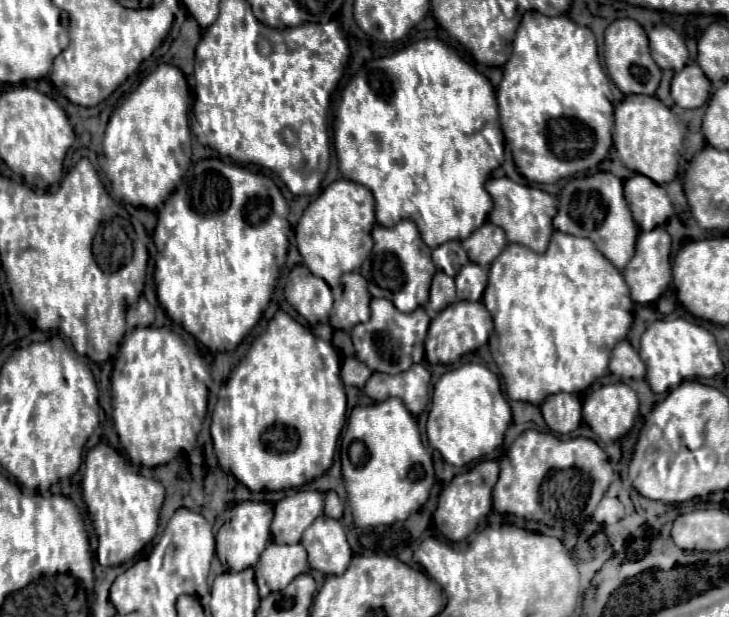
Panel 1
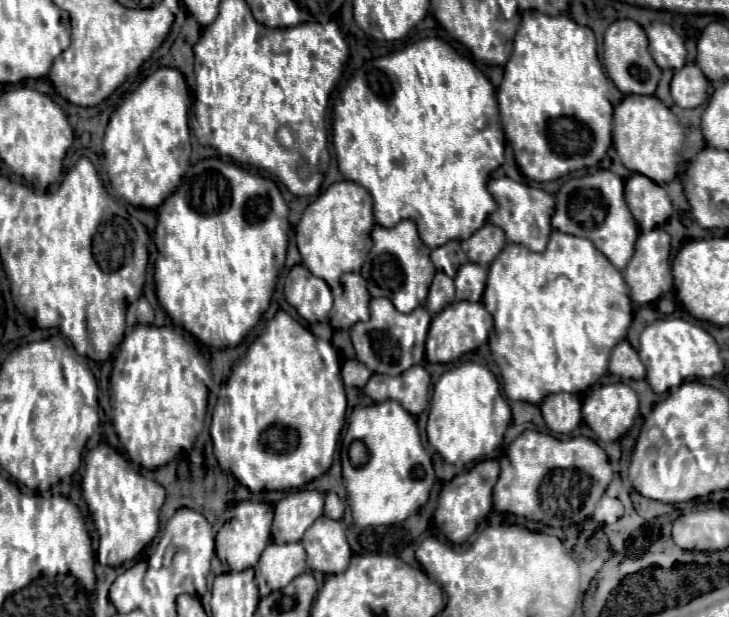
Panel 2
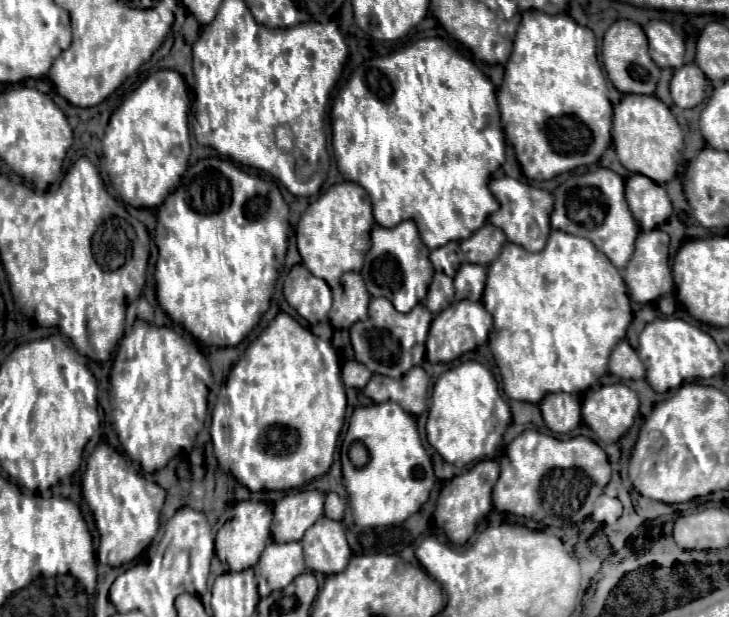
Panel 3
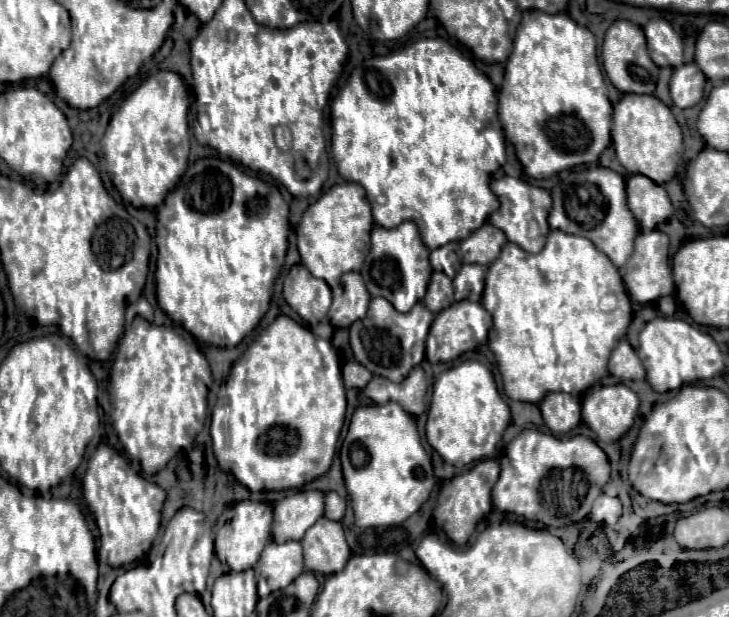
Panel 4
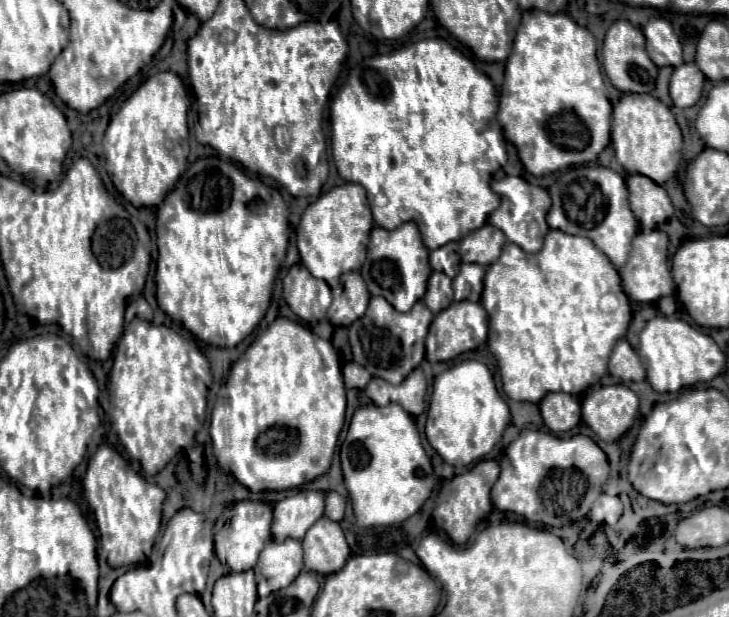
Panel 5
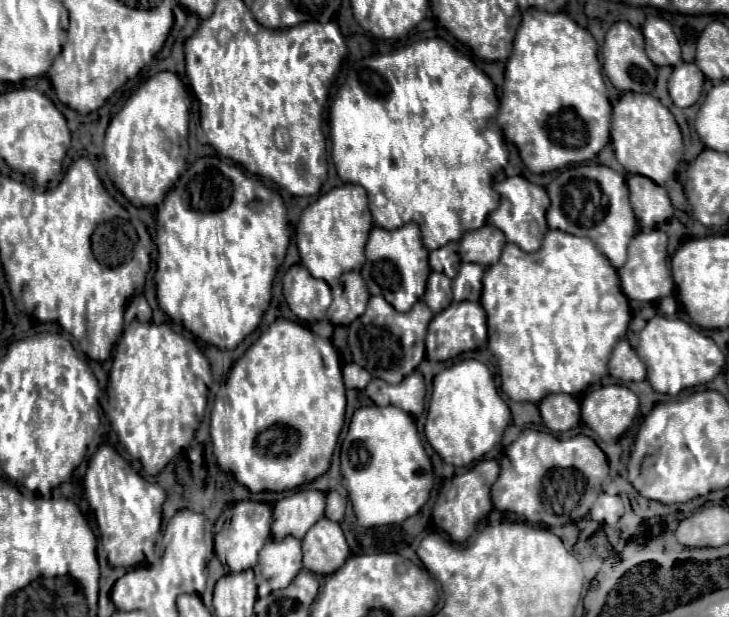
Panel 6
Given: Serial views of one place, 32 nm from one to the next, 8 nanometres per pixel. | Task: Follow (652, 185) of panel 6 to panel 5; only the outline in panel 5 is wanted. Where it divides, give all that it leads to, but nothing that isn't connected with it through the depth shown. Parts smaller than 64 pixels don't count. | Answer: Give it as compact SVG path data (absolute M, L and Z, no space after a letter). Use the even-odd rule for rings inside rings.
M632 174L626 178L630 192L630 208L642 228L652 230L674 214L674 206L662 186L648 180L642 174Z

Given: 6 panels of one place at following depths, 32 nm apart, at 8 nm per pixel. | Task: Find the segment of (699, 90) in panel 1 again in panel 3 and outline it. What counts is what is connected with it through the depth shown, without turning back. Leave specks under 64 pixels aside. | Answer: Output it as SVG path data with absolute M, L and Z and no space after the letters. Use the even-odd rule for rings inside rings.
M686 64L678 68L670 80L670 94L676 106L694 108L704 100L706 76L696 64Z

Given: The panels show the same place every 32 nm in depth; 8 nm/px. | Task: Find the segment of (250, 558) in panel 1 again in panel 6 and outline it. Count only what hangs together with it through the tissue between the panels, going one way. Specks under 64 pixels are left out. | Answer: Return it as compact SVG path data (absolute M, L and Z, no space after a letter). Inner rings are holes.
M242 500L228 506L215 526L215 555L223 565L229 567L231 572L242 572L242 570L254 568L260 548L270 538L270 524L272 524L272 508L264 502ZM224 524L228 526L228 530L223 530Z

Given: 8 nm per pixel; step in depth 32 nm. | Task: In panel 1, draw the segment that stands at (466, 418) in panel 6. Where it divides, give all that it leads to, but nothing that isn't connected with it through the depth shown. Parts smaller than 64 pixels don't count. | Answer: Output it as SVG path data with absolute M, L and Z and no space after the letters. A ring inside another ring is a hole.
M468 362L456 370L448 370L436 382L426 432L430 446L436 448L448 464L464 466L494 452L502 444L510 422L510 404L502 396L496 374L482 364Z

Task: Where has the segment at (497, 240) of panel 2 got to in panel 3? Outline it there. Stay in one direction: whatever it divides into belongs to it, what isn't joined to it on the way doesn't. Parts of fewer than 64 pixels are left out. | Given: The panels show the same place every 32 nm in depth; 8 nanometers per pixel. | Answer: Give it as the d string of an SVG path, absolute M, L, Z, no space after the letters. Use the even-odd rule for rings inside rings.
M484 224L480 230L476 230L468 240L462 240L462 252L466 254L466 260L480 266L490 266L506 244L506 236L500 228L492 224Z

